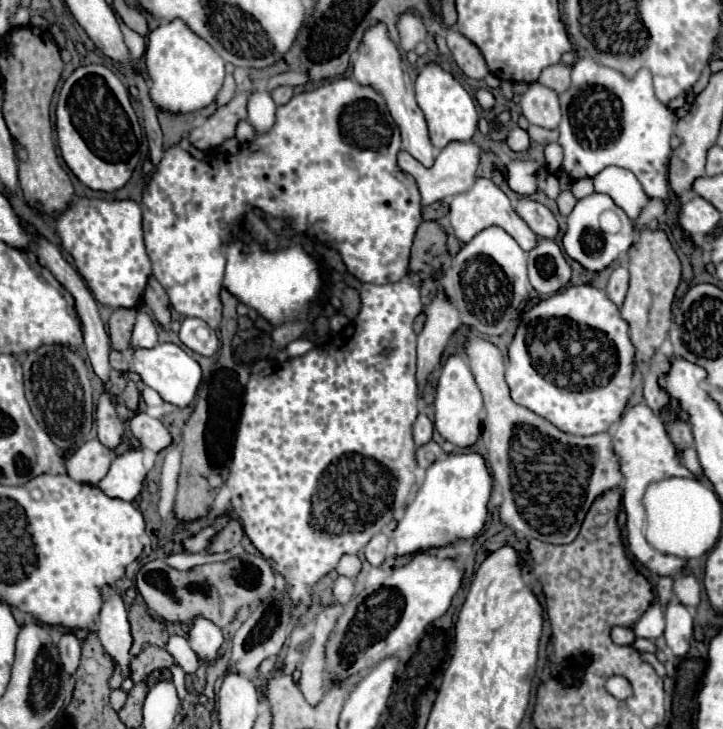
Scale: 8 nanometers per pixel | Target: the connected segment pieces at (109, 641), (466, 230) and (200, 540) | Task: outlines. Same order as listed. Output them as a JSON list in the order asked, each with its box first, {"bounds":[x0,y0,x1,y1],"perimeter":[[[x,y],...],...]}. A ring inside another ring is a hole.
[{"bounds":[97,587,133,693],"perimeter":[[[105,587],[103,593],[105,605],[101,607],[99,613],[99,623],[97,623],[97,635],[101,639],[103,649],[113,657],[113,661],[121,667],[121,675],[123,675],[123,683],[121,683],[121,691],[129,693],[133,689],[133,679],[131,679],[131,669],[129,669],[129,661],[131,661],[131,645],[133,645],[133,637],[131,637],[131,623],[127,617],[127,609],[119,597],[119,593],[111,587]]]},{"bounds":[449,177,537,251],"perimeter":[[[477,177],[475,185],[465,191],[465,193],[459,193],[455,195],[451,201],[449,201],[449,225],[453,227],[453,233],[455,237],[461,241],[461,243],[469,243],[479,231],[491,227],[491,225],[499,225],[503,227],[519,245],[523,251],[529,251],[533,249],[533,245],[537,243],[537,235],[529,229],[529,225],[525,225],[525,221],[517,215],[517,211],[513,209],[509,197],[491,181],[491,179],[485,179],[485,177]]]},{"bounds":[183,515,227,553],"perimeter":[[[223,515],[223,517],[219,517],[217,519],[217,523],[215,525],[211,525],[211,527],[207,527],[205,531],[201,531],[197,537],[193,537],[193,539],[187,539],[183,545],[185,545],[185,549],[187,551],[191,551],[191,553],[201,553],[201,551],[205,551],[207,547],[209,547],[209,543],[211,543],[211,537],[219,531],[219,527],[223,527],[225,523],[227,523],[227,515]]]}]

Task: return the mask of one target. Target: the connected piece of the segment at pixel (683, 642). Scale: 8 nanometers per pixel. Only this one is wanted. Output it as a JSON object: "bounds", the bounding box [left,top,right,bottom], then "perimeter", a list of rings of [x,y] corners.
{"bounds":[665,597,693,657],"perimeter":[[[675,597],[665,611],[665,639],[675,657],[685,657],[693,635],[693,617]]]}

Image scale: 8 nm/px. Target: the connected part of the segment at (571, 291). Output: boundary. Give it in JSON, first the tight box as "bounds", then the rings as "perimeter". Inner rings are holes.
{"bounds":[507,285,635,435],"perimeter":[[[569,285],[563,291],[553,293],[533,305],[521,319],[515,337],[509,345],[509,365],[507,383],[515,401],[533,413],[551,421],[557,429],[573,435],[595,435],[609,431],[617,423],[627,407],[633,393],[633,373],[635,373],[635,347],[629,337],[629,323],[621,317],[617,305],[593,285]],[[559,341],[573,343],[573,351],[583,351],[581,355],[571,355],[559,347]]]}

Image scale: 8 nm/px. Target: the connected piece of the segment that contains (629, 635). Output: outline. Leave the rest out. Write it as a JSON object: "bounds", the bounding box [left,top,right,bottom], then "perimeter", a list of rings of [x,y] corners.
{"bounds":[611,627,637,645],"perimeter":[[[613,627],[611,639],[613,639],[617,645],[633,645],[633,641],[635,641],[637,637],[635,637],[633,629],[627,629],[627,627]]]}

